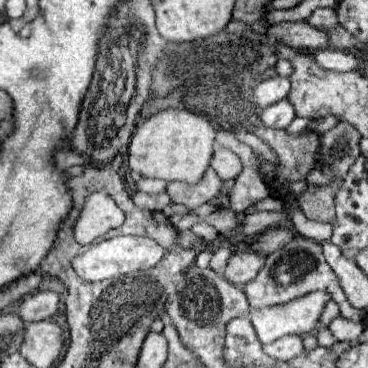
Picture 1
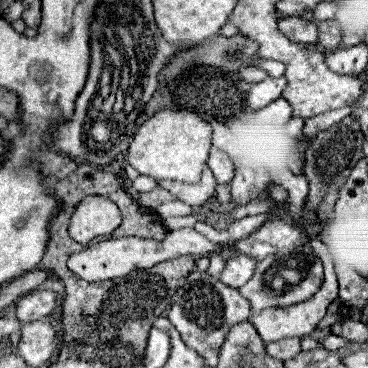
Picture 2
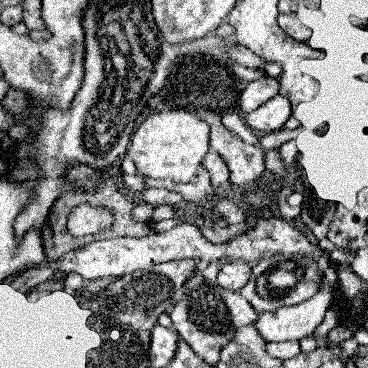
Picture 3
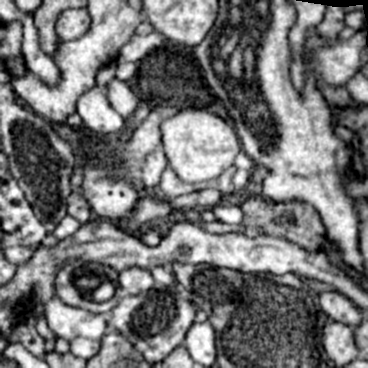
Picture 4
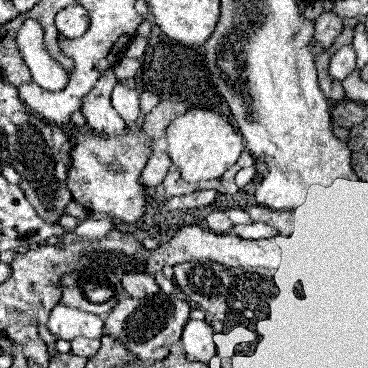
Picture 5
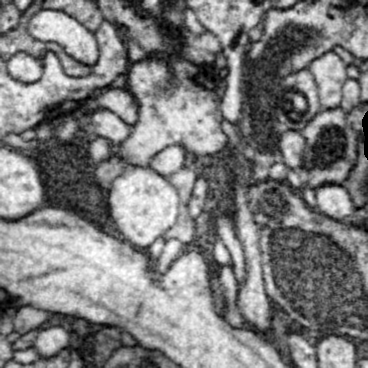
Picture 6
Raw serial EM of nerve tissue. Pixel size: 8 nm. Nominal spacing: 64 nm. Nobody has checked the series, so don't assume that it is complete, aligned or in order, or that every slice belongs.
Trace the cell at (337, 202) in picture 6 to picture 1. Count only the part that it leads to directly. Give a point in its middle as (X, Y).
(152, 359)

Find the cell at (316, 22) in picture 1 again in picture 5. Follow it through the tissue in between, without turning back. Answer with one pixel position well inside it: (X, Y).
(24, 0)

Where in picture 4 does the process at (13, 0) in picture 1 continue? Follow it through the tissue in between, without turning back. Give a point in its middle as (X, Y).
(356, 20)

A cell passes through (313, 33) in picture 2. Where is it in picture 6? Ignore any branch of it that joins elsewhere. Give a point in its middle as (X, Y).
(22, 66)

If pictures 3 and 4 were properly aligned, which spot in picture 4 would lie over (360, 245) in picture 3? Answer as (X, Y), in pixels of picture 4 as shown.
(7, 245)

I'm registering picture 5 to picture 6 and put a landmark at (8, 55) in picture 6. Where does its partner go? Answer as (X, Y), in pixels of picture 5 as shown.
(62, 2)

